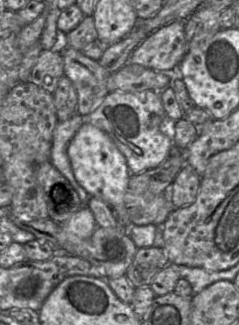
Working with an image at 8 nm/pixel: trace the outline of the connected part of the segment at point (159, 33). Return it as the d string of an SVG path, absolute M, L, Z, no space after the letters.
M177 20L147 36L132 51L127 64L174 73L187 52L185 20Z

